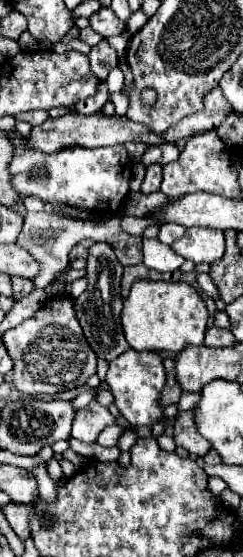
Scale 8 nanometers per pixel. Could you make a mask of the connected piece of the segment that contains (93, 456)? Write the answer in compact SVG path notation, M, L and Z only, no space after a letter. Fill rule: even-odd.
M69 438L69 444L71 444L71 448L77 454L81 454L81 456L85 456L89 460L101 460L101 462L103 460L109 460L109 462L115 462L117 460L117 448L115 446L113 448L105 448L105 446L97 444L97 442L85 444L85 442L79 442L75 438Z

